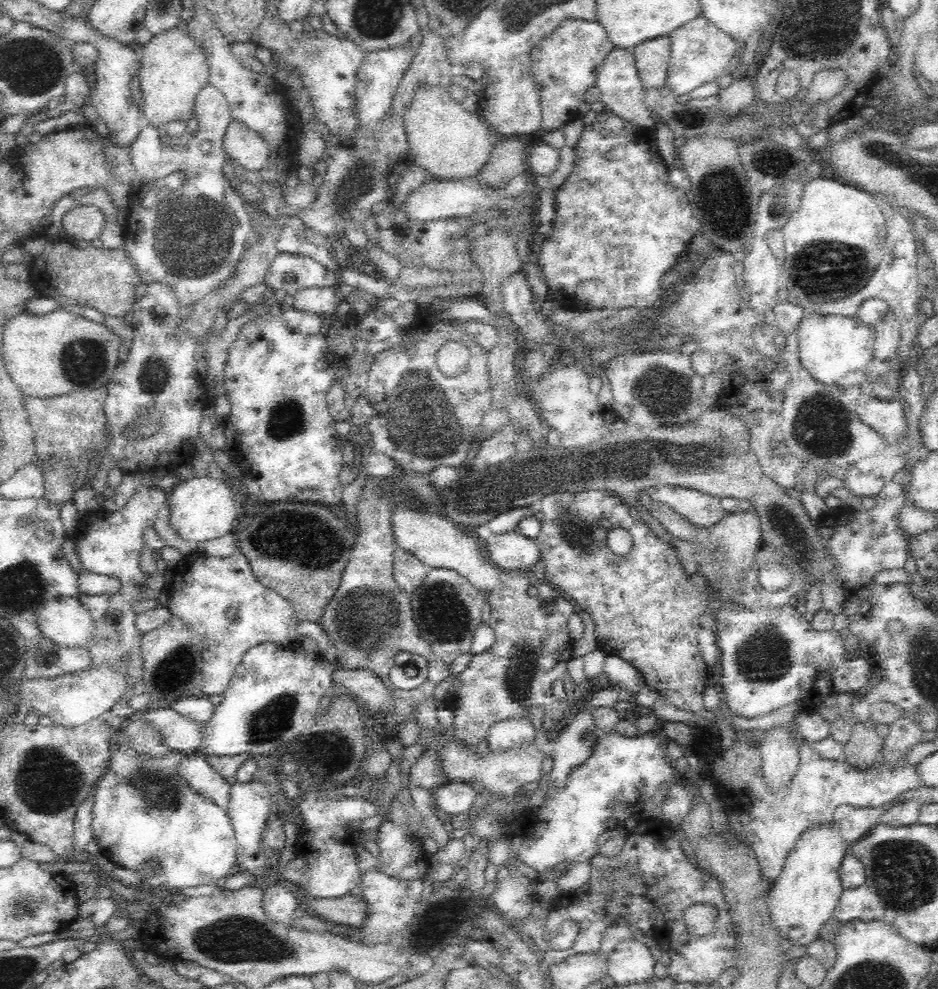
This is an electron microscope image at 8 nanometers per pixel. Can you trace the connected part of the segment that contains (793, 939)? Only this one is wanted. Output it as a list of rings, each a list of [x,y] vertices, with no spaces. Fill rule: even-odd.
[[[832,825],[810,828],[799,836],[765,898],[771,922],[788,944],[808,946],[819,938],[841,897],[843,884],[839,870],[848,852],[847,843]]]

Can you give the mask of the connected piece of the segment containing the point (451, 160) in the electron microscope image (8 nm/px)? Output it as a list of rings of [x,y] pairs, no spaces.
[[[424,84],[416,89],[404,114],[404,130],[409,142],[408,154],[429,178],[454,180],[476,177],[486,164],[495,143],[502,139],[478,114],[470,114],[452,98],[450,87]]]

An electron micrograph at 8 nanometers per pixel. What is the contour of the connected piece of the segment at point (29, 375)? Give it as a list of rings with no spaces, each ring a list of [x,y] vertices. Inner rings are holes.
[[[74,309],[56,310],[43,316],[18,314],[3,321],[3,336],[5,370],[26,397],[62,396],[66,380],[88,389],[106,386],[112,380],[122,347],[120,336],[103,323],[83,318]]]

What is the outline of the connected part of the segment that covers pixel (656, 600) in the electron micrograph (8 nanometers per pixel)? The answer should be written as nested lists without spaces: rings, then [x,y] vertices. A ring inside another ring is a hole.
[[[554,490],[554,492],[538,498],[538,500],[540,500],[538,502],[540,504],[540,512],[546,516],[546,520],[542,522],[542,530],[540,530],[535,541],[539,548],[542,567],[546,568],[545,576],[549,580],[549,584],[552,585],[552,588],[561,592],[568,601],[572,601],[577,609],[585,610],[590,614],[590,618],[592,618],[595,624],[595,636],[596,642],[599,645],[598,648],[602,649],[607,655],[619,656],[620,658],[624,658],[624,660],[630,661],[630,664],[642,674],[646,684],[650,688],[656,689],[660,696],[663,696],[670,704],[676,706],[676,708],[693,713],[705,713],[702,696],[705,688],[710,684],[708,680],[710,672],[707,671],[706,663],[704,663],[702,653],[698,648],[697,636],[701,629],[700,616],[708,613],[708,604],[713,595],[712,590],[707,589],[704,592],[697,590],[690,583],[690,575],[684,570],[680,559],[676,556],[676,549],[670,545],[670,542],[664,541],[662,537],[659,538],[641,518],[632,517],[628,511],[629,507],[620,502],[618,497],[612,496],[607,491],[582,491],[580,494],[575,494],[575,492],[568,492],[568,490]],[[614,526],[625,528],[632,535],[632,550],[626,556],[614,554],[608,546],[608,528],[614,528]]]

